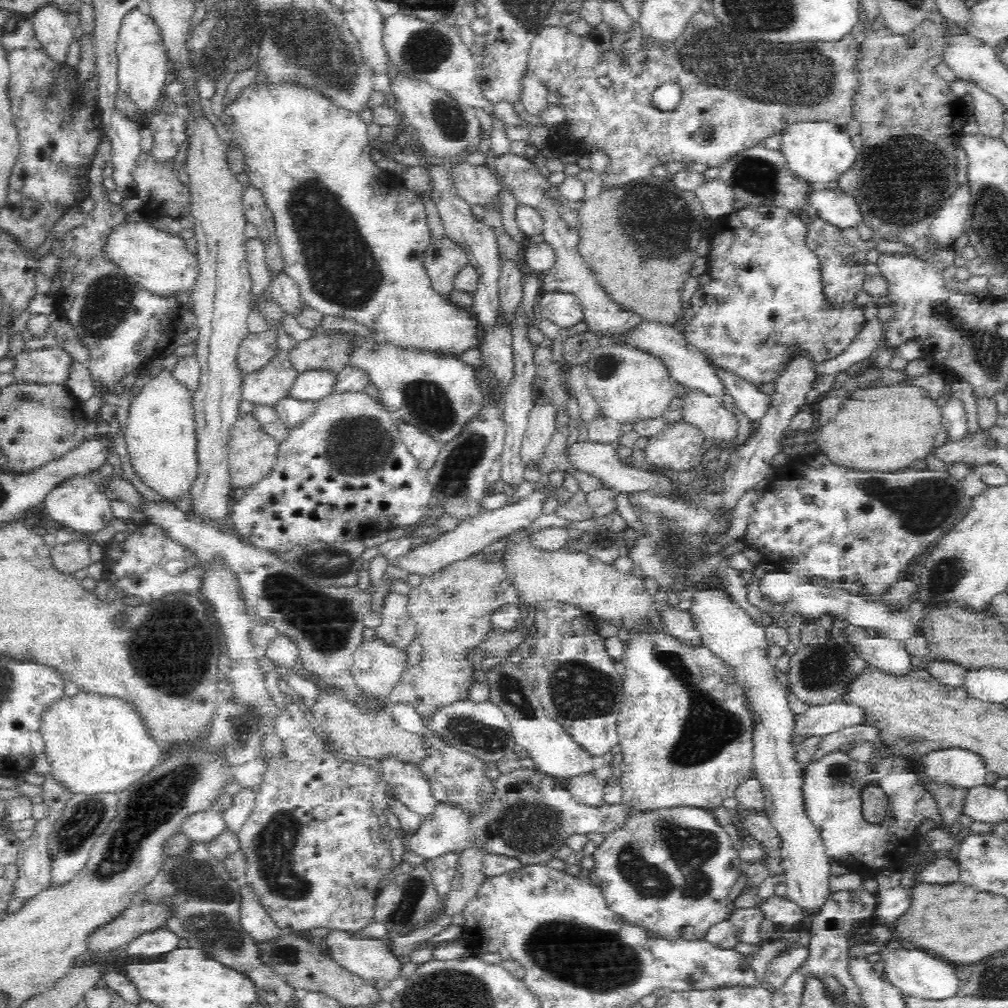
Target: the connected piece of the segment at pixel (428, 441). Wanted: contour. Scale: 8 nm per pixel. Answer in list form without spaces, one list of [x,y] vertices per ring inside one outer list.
[[[404,424],[399,426],[402,443],[407,447],[410,457],[418,463],[422,472],[430,472],[441,454],[440,444],[426,434],[415,430],[413,426],[405,426]]]

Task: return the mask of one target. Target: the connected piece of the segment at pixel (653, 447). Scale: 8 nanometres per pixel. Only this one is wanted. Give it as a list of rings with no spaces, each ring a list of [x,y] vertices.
[[[680,422],[665,428],[648,440],[644,451],[651,465],[671,468],[675,471],[698,466],[702,459],[702,437],[692,426]]]

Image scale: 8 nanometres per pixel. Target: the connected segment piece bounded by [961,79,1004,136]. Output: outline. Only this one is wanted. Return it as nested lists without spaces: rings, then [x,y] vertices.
[[[961,79],[966,94],[973,100],[973,116],[979,130],[985,135],[998,136],[1004,130],[1004,109],[997,98],[988,95],[978,83],[970,79]]]

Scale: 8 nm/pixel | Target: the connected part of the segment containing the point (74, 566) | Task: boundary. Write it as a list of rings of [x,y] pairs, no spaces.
[[[82,539],[64,544],[57,543],[51,548],[52,562],[63,573],[74,574],[92,563],[88,548],[88,541],[82,541]]]

